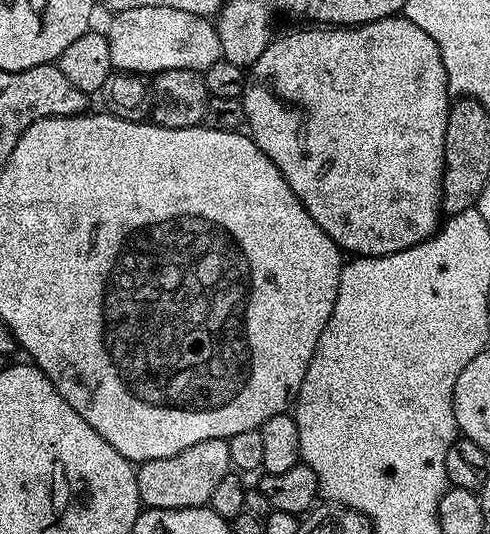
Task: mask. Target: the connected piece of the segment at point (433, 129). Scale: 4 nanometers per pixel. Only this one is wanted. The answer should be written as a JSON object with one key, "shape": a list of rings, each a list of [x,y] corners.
{"shape":[[[404,17],[380,19],[370,23],[362,23],[355,27],[338,27],[333,25],[328,29],[313,30],[317,31],[293,31],[290,35],[278,34],[267,45],[267,49],[263,49],[263,57],[259,57],[259,61],[255,61],[253,66],[248,68],[245,91],[240,98],[245,110],[248,134],[255,141],[255,145],[259,149],[263,149],[263,153],[267,153],[267,157],[271,157],[271,161],[275,161],[279,173],[283,173],[283,177],[287,181],[287,185],[291,185],[295,197],[299,197],[299,201],[305,206],[307,213],[311,213],[315,225],[319,225],[319,229],[323,229],[323,233],[327,233],[327,237],[331,237],[331,241],[335,241],[342,252],[348,253],[353,257],[364,257],[366,255],[390,255],[391,253],[399,253],[403,249],[411,249],[411,245],[419,245],[424,239],[429,239],[435,234],[439,226],[439,220],[443,215],[441,209],[441,182],[443,181],[443,169],[445,168],[445,134],[447,133],[447,117],[449,116],[449,108],[451,106],[451,96],[449,94],[447,73],[443,65],[443,57],[439,53],[439,45],[435,41],[431,41],[430,35],[423,33],[423,29],[419,29],[419,25],[415,25],[410,19]]]}

